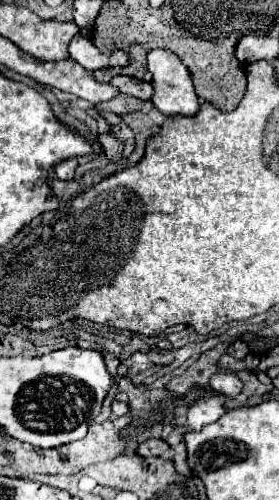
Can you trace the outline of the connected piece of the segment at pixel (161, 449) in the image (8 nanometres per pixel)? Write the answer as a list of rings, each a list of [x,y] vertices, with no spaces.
[[[147,440],[139,444],[139,456],[171,456],[171,446],[165,440]]]

